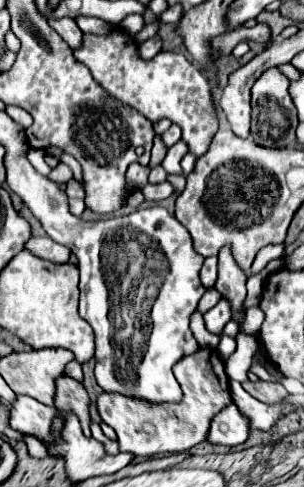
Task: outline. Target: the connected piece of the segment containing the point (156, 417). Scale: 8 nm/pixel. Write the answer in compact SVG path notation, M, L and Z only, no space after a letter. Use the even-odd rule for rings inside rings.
M200 348L194 354L182 358L173 366L173 373L184 390L180 404L152 404L138 398L126 398L124 394L106 392L98 396L98 412L102 420L116 430L122 452L142 458L188 452L192 446L206 440L214 414L218 414L232 400L226 386L228 376L224 370L224 360L216 348Z

